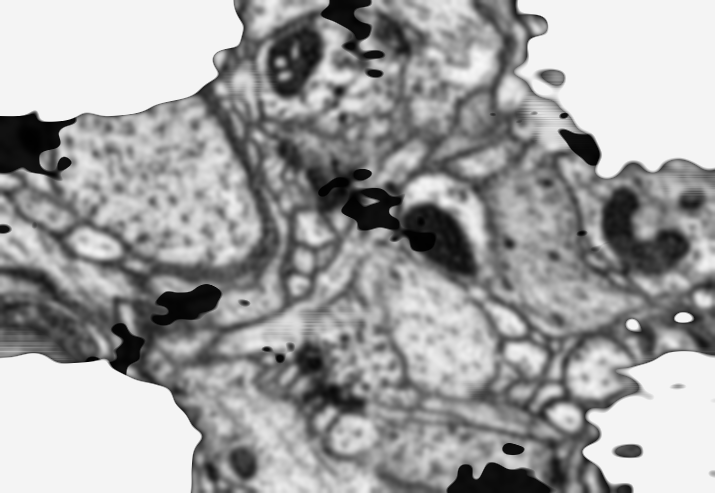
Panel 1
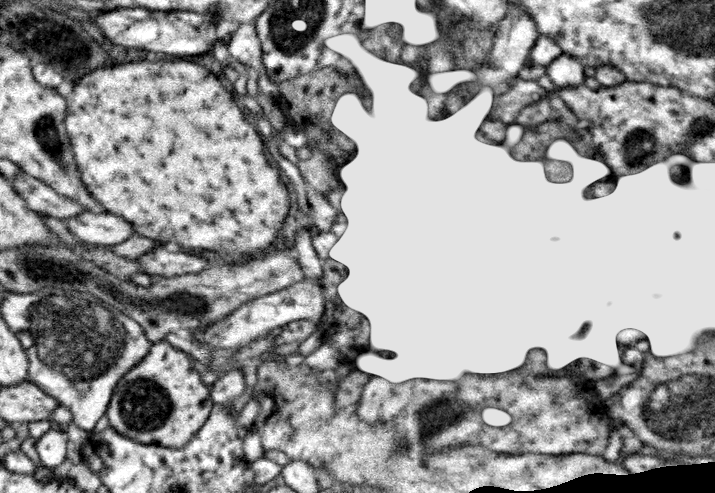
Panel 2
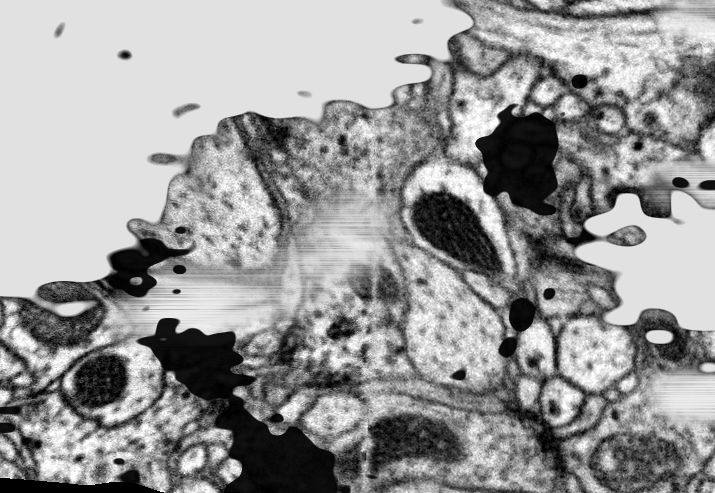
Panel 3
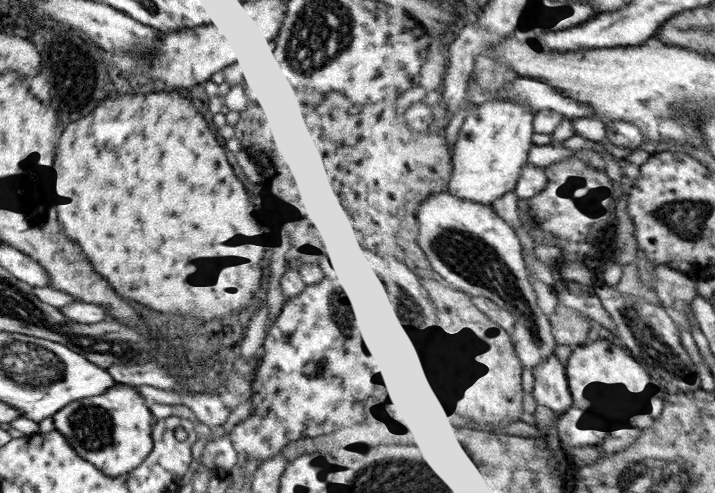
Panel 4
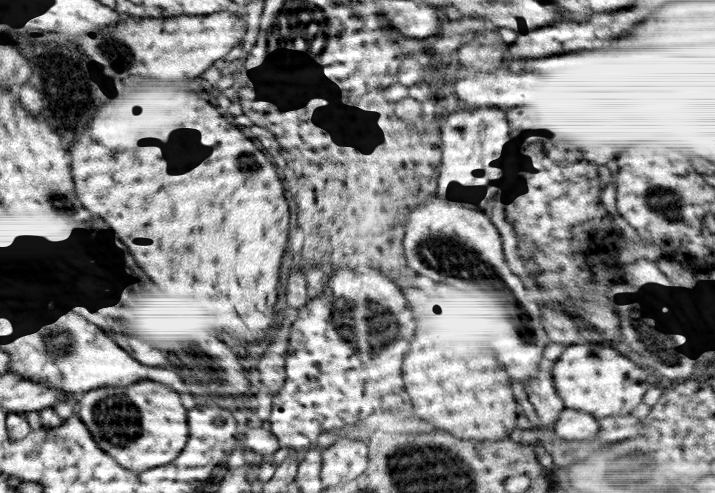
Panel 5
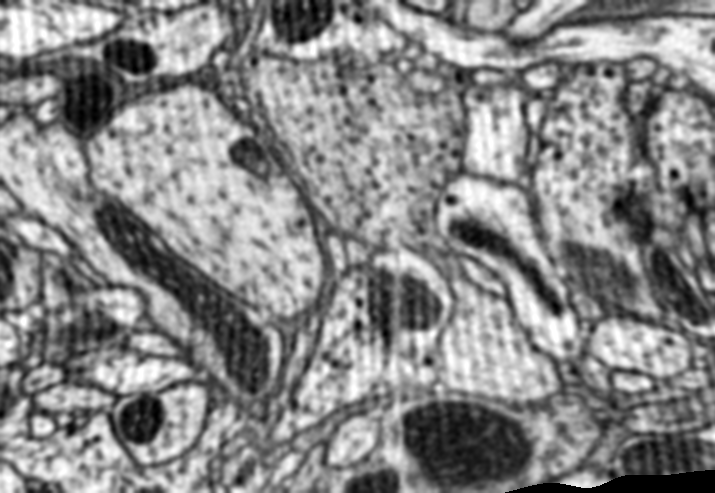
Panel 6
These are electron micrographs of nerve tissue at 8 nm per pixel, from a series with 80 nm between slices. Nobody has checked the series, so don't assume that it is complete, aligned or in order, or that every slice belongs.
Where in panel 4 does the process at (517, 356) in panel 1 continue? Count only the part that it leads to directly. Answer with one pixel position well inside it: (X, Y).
(551, 388)

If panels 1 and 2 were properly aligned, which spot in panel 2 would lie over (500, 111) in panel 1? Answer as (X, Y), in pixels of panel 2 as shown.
(506, 56)

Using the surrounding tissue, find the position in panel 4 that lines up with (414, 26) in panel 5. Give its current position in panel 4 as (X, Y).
(439, 28)

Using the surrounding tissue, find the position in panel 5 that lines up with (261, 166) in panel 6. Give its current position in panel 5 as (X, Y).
(259, 179)

